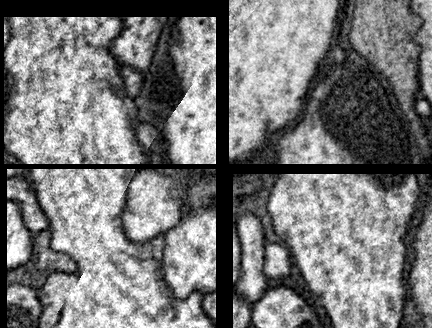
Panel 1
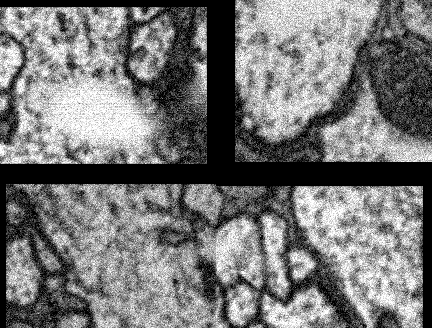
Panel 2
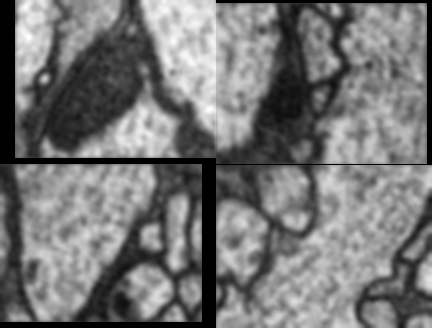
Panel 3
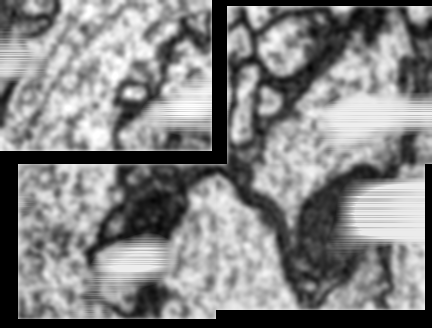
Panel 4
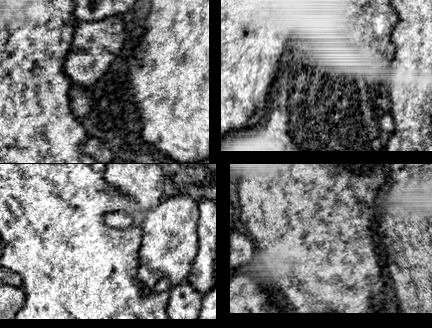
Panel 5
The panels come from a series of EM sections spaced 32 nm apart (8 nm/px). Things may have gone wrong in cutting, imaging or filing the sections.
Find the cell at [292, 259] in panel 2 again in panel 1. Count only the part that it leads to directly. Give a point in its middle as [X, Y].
[276, 261]

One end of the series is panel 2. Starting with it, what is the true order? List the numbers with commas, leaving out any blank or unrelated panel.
2, 5, 4, 3, 1

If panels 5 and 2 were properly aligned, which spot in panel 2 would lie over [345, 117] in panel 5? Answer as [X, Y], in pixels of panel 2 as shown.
[431, 92]

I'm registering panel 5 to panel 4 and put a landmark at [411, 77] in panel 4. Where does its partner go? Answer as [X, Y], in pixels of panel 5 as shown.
[381, 295]

